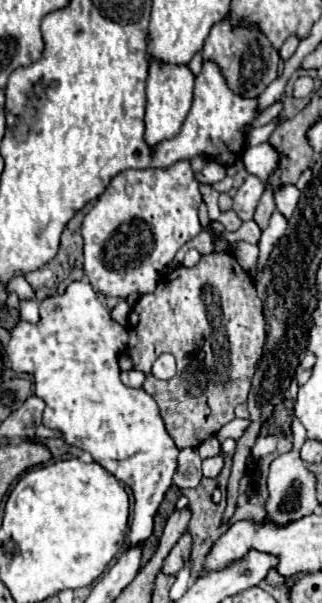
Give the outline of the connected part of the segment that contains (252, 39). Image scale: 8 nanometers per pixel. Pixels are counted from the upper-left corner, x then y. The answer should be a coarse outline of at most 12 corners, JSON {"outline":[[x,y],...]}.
{"outline":[[228,18],[210,30],[202,58],[228,88],[258,98],[278,76],[266,36]]}

